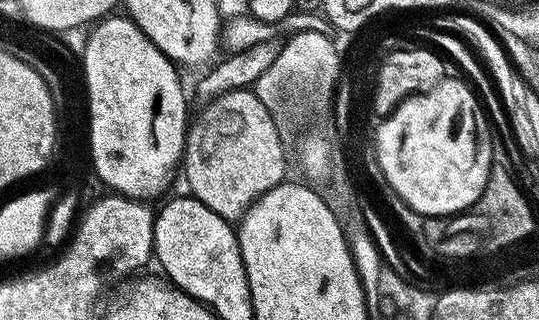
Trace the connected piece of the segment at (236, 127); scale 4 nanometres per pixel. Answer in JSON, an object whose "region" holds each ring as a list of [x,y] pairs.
{"region":[[[234,89],[228,93],[223,93],[221,97],[217,97],[214,101],[209,101],[203,106],[204,110],[200,113],[200,118],[195,118],[194,124],[188,130],[188,144],[184,150],[184,160],[182,162],[182,173],[188,176],[188,185],[191,196],[201,201],[206,207],[210,207],[210,211],[214,211],[214,215],[218,215],[222,220],[229,223],[239,223],[244,220],[244,216],[250,211],[250,207],[254,203],[258,203],[258,199],[262,199],[262,195],[266,195],[270,191],[274,191],[278,186],[285,184],[286,178],[289,176],[288,167],[288,150],[286,148],[285,138],[282,136],[282,130],[276,124],[272,117],[272,111],[268,110],[265,103],[259,97],[256,91],[246,89]]]}

